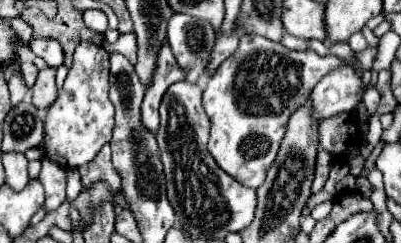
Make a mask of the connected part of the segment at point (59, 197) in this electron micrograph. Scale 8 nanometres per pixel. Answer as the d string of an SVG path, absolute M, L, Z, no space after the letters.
M45 157L39 181L45 187L45 209L47 211L57 209L65 201L65 197L67 197L67 193L65 193L65 189L67 189L65 169L61 169L59 165L53 165L53 161L49 161Z

